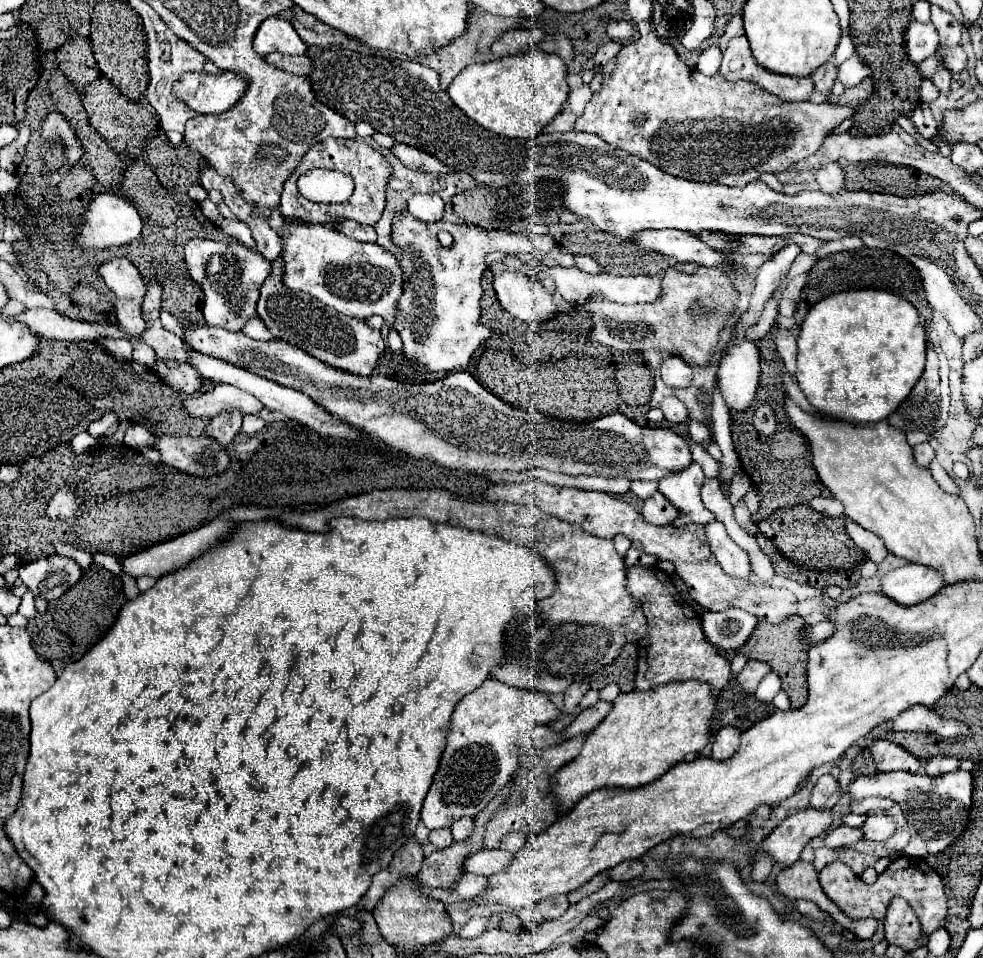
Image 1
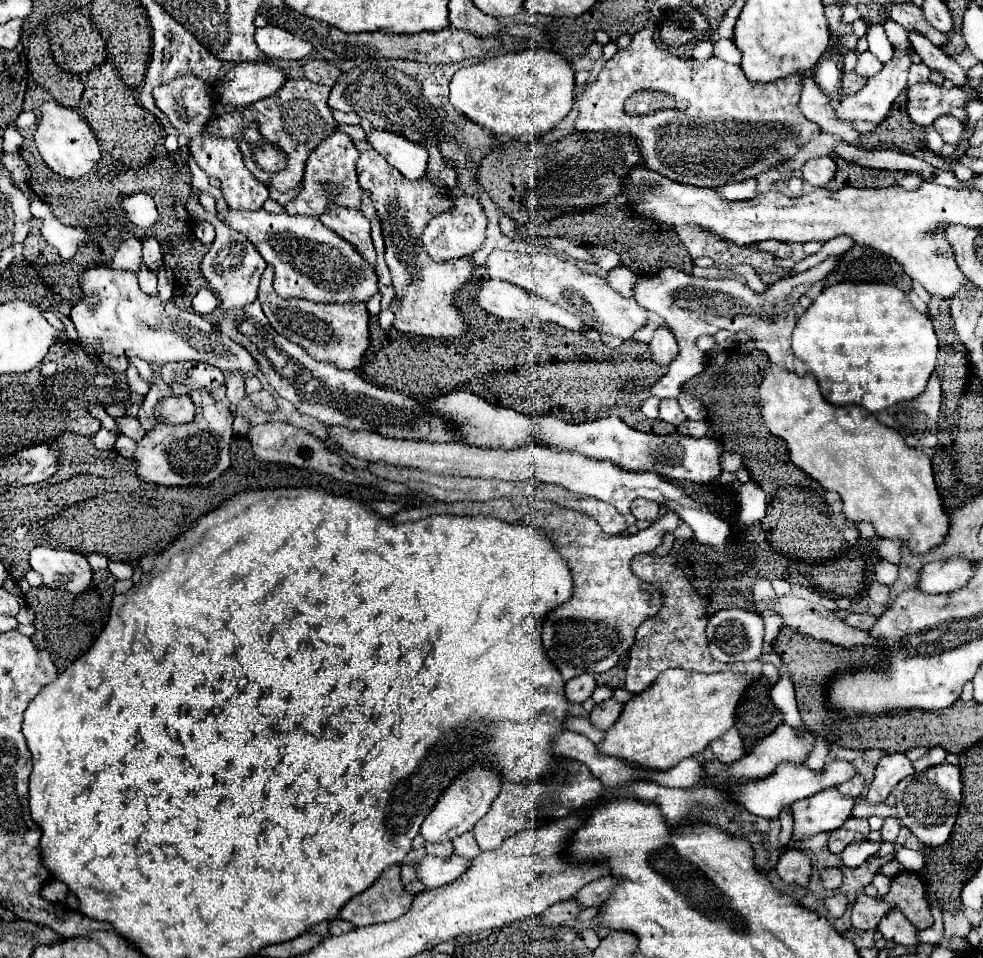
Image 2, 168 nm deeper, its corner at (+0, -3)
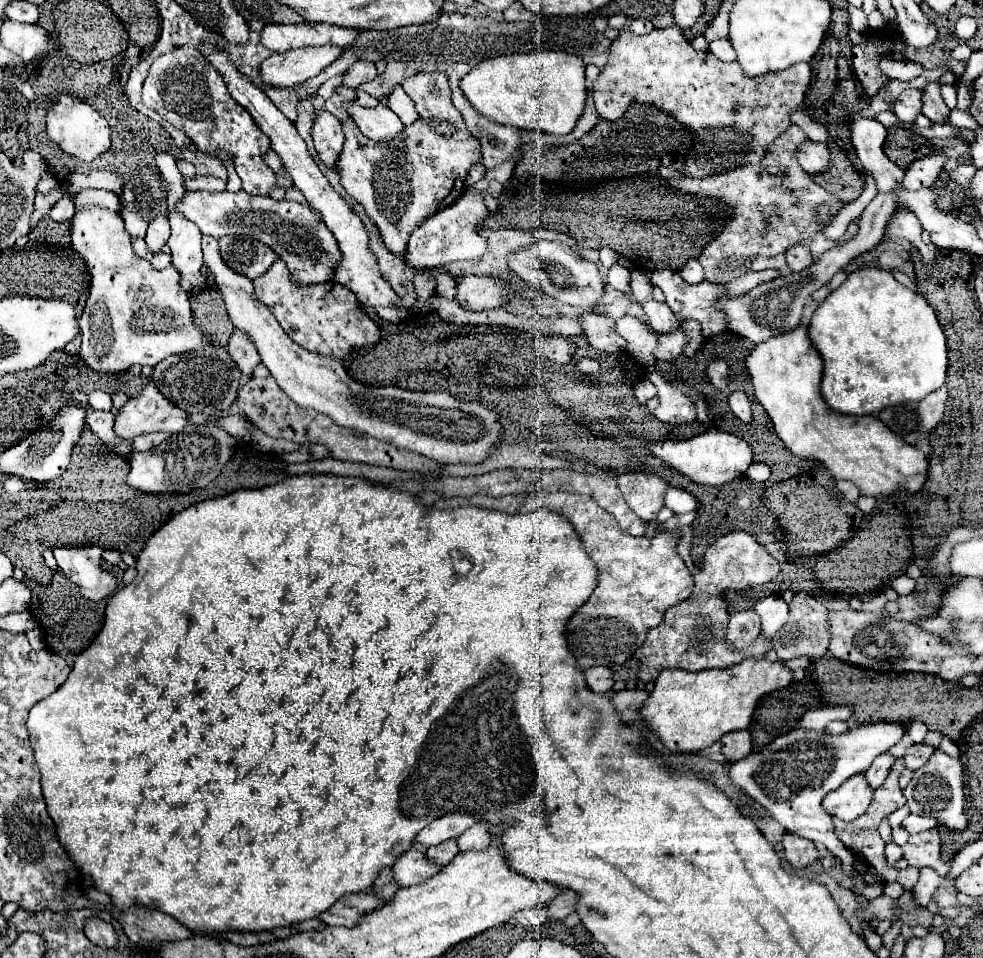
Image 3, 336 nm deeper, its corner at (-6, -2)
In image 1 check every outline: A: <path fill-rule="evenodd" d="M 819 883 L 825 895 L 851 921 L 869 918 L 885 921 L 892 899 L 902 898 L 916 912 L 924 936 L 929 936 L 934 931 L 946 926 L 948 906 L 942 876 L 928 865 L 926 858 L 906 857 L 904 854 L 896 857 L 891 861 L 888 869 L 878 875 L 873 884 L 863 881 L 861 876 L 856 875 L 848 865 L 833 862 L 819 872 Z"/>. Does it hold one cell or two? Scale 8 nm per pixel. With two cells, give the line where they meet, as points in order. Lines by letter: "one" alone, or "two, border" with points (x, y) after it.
A: one

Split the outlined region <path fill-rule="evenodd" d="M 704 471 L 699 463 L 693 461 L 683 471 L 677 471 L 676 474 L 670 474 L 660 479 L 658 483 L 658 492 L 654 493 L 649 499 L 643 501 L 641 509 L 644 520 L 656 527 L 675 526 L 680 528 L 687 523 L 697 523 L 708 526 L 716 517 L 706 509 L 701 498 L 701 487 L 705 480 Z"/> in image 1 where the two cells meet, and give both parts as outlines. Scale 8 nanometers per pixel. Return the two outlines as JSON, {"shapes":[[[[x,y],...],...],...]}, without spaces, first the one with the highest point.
{"shapes":[[[[693,461],[683,471],[660,479],[658,492],[665,495],[668,502],[681,511],[681,517],[675,522],[676,528],[687,523],[708,526],[708,523],[716,520],[712,512],[703,505],[701,498],[704,476],[700,464]]],[[[656,492],[643,501],[641,509],[644,520],[656,527],[675,526],[676,520],[681,517],[681,511],[672,503],[668,502],[665,495]]]]}

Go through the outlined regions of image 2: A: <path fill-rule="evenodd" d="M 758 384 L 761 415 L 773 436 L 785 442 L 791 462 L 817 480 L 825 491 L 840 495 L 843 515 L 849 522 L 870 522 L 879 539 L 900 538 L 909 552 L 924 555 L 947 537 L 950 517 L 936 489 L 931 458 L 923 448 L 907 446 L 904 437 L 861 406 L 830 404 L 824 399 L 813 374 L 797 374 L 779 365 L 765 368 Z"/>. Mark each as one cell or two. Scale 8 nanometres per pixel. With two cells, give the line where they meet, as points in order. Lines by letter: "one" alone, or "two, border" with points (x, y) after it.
A: one

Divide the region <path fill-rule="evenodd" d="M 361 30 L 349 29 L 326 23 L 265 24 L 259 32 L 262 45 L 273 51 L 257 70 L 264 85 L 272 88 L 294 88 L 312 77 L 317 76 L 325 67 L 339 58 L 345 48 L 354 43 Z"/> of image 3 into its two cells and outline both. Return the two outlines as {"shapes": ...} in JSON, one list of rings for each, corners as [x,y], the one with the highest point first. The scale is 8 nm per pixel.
{"shapes":[[[[326,23],[265,24],[259,32],[262,45],[273,53],[286,53],[291,49],[308,46],[337,46],[348,48],[361,30]]],[[[325,45],[291,49],[286,53],[273,53],[257,70],[264,85],[272,88],[294,88],[317,76],[325,67],[339,58],[344,48]]]]}

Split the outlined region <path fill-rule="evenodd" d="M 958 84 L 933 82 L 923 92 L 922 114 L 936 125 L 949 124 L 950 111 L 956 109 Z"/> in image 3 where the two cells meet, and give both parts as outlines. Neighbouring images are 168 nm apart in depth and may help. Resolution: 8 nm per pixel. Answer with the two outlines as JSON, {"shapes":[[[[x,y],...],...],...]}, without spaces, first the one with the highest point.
{"shapes":[[[[939,82],[928,84],[923,92],[922,114],[936,125],[949,124],[950,108],[941,97]]],[[[941,83],[939,84],[941,97],[946,103],[946,106],[950,108],[950,110],[956,109],[957,99],[958,96],[958,84],[949,85],[948,83]]]]}

